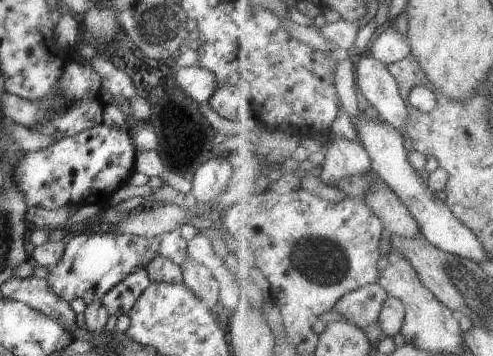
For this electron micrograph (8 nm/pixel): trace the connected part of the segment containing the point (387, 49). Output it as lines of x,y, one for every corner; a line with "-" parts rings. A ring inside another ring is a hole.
394,26
386,29
373,44
371,54
388,66
408,58
413,53
410,39

